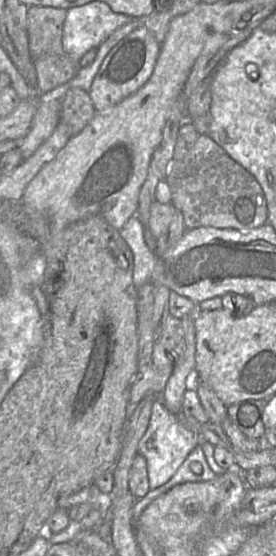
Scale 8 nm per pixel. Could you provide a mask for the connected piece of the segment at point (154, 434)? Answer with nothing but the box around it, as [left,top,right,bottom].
[137,399,204,489]

